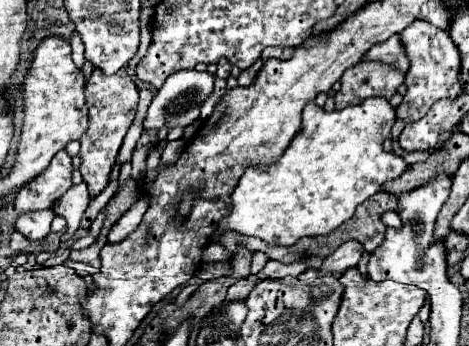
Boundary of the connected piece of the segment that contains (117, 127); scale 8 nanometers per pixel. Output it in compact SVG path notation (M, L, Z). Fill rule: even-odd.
M122 68L114 76L106 76L106 74L102 74L102 70L94 70L86 84L86 106L90 110L90 126L88 126L88 132L80 138L80 142L82 142L80 172L82 172L84 182L88 184L90 198L96 198L98 192L102 192L110 180L110 172L116 164L122 140L136 116L138 88L130 80L126 68Z

